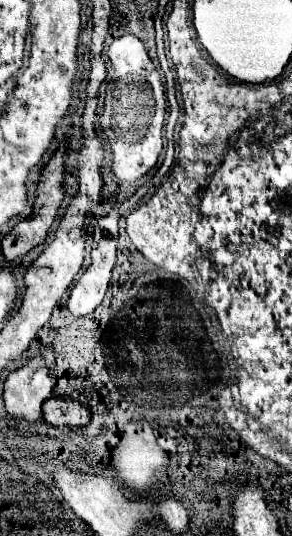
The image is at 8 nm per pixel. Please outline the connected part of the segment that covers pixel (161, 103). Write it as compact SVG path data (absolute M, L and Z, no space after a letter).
M131 33L111 43L109 59L113 65L109 81L113 81L115 87L103 91L103 111L99 123L113 153L111 173L121 181L137 181L155 167L163 149L161 133L165 119L165 85L157 67L149 59L143 41Z

